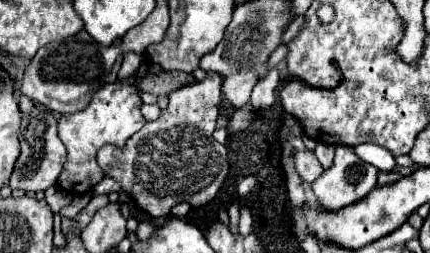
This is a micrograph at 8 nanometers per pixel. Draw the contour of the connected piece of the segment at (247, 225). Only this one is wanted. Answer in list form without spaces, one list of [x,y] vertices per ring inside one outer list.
[[[241,207],[239,219],[239,232],[243,236],[247,236],[253,229],[253,215],[249,207]]]

